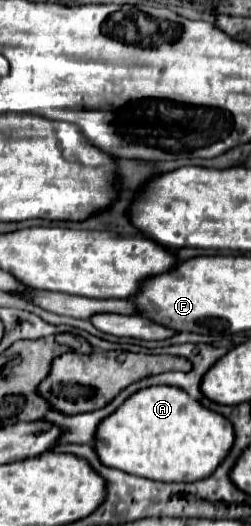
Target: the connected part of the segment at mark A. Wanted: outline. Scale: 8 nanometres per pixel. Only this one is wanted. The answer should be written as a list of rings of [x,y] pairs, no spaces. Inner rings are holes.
[[[150,386],[132,394],[96,432],[94,450],[100,460],[122,472],[160,482],[196,482],[208,478],[230,454],[234,426],[218,412],[204,408],[198,400],[172,386]]]

